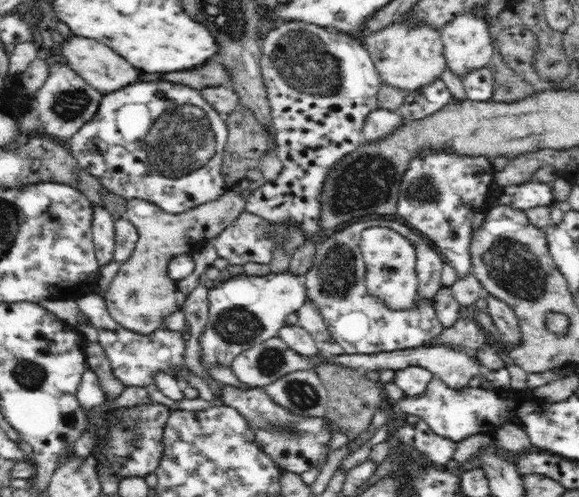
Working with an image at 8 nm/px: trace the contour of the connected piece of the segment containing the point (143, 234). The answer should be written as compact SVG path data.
M230 191L221 195L214 201L196 206L181 214L168 214L161 207L152 202L143 199L131 199L126 205L124 217L130 220L136 231L138 239L135 250L132 255L120 264L118 273L114 276L112 283L108 286L107 292L103 299L107 310L114 321L118 322L121 327L140 335L148 335L155 331L162 330L163 322L179 309L177 306L177 281L168 275L168 264L172 258L182 255L182 253L190 253L192 245L204 243L206 239L216 237L218 233L222 233L235 219L245 210L245 199L248 198L250 191L246 193L234 193Z

